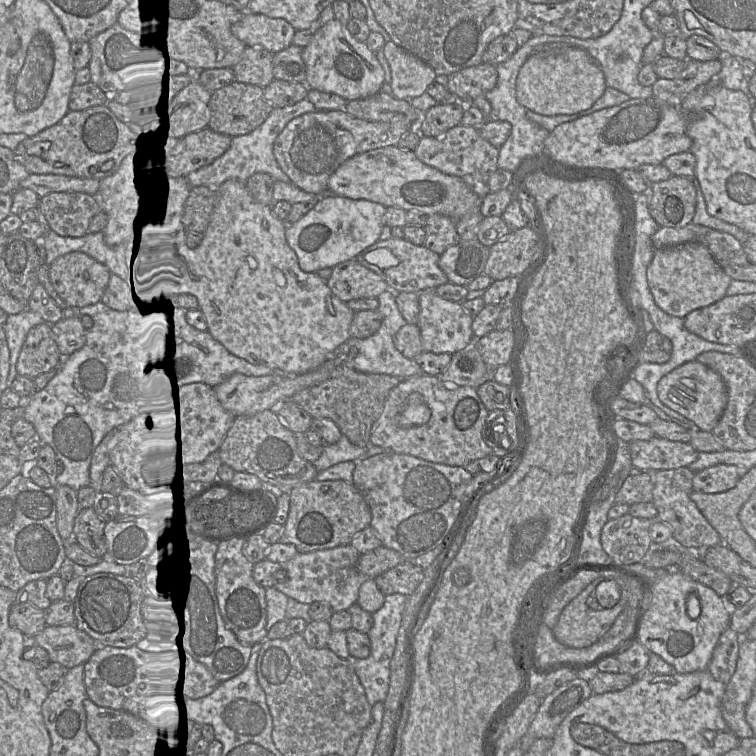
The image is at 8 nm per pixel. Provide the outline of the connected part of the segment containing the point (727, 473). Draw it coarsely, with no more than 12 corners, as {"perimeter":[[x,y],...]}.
{"perimeter":[[716,464],[694,474],[693,490],[732,489],[735,465]]}

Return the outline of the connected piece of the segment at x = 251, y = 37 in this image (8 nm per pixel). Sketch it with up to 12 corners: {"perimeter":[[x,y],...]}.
{"perimeter":[[244,12],[231,32],[275,54],[296,30],[283,18]]}

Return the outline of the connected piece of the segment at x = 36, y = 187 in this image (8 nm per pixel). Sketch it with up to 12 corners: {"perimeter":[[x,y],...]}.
{"perimeter":[[30,174],[19,188],[40,198],[53,192],[94,195],[100,180]]}

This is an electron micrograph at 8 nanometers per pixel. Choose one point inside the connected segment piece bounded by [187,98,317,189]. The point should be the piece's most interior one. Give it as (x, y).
(251, 153)

